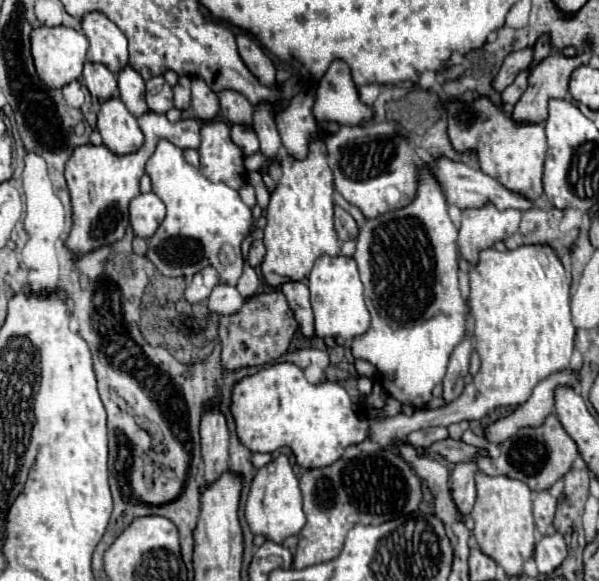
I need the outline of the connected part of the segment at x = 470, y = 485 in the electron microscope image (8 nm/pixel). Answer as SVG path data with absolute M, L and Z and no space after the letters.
M476 459L470 461L462 461L456 463L454 471L452 471L452 499L458 505L458 511L462 517L468 517L474 499L476 499L476 487L474 487L474 475L478 473L478 465Z

